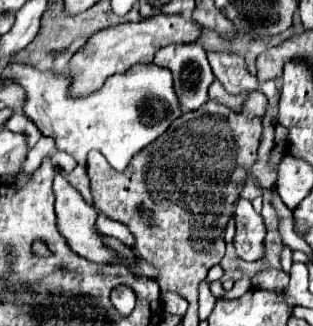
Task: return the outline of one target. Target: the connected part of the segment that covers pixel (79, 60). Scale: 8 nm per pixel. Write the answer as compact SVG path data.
M151 16L141 22L125 22L119 26L111 26L95 32L87 44L73 56L69 70L73 72L71 92L73 96L87 96L103 86L103 82L113 74L125 74L129 68L137 64L151 64L153 56L159 48L169 44L191 44L201 36L201 28L185 20L183 16Z

